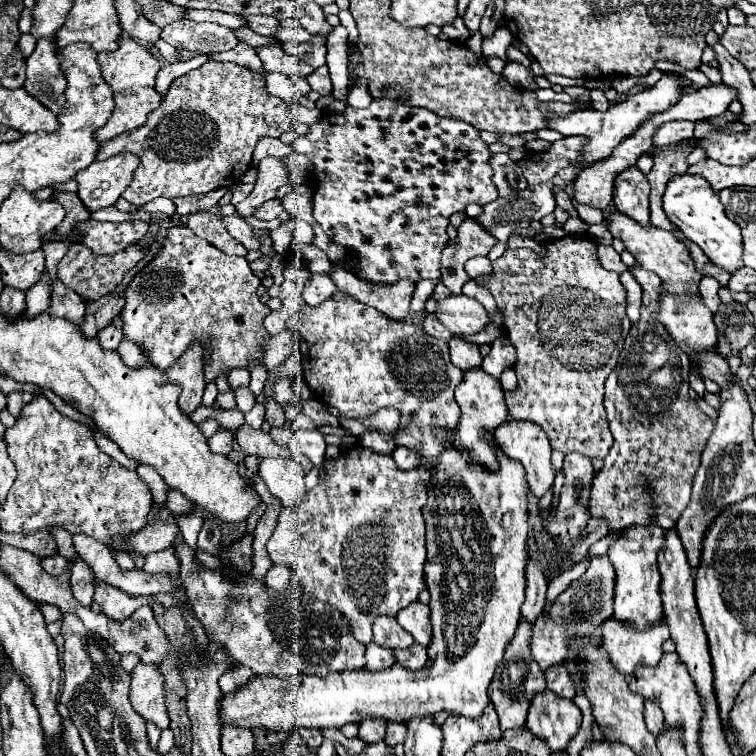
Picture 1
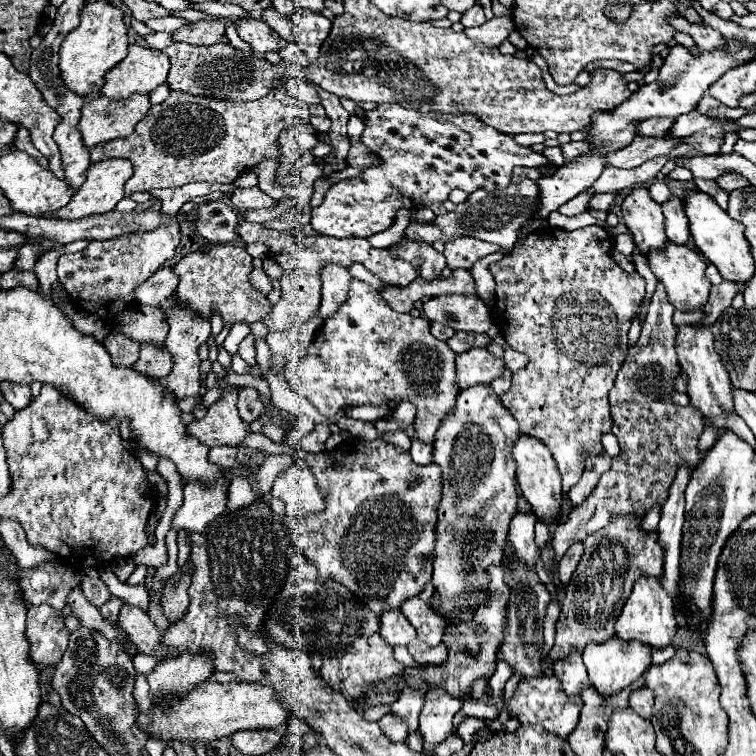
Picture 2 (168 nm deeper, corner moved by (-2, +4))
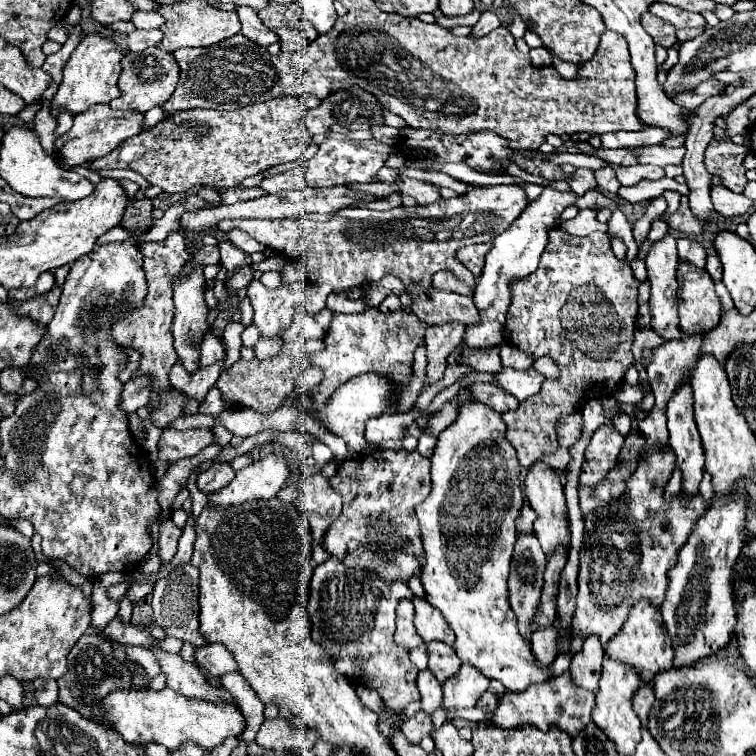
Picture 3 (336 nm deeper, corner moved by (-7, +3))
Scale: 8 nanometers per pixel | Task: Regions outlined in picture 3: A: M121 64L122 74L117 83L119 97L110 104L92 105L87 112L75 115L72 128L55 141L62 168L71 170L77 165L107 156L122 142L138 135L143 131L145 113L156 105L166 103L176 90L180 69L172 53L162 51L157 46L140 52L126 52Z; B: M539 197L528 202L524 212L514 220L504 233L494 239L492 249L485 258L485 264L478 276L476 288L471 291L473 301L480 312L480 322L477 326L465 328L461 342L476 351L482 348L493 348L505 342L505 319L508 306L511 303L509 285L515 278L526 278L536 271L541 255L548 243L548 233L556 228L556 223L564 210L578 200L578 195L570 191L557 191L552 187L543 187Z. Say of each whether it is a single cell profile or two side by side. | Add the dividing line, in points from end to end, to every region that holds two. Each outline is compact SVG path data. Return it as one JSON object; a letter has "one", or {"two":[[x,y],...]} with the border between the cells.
{"A":{"two":[[109,104],[111,108],[119,110],[132,108],[144,114]]},"B":"one"}

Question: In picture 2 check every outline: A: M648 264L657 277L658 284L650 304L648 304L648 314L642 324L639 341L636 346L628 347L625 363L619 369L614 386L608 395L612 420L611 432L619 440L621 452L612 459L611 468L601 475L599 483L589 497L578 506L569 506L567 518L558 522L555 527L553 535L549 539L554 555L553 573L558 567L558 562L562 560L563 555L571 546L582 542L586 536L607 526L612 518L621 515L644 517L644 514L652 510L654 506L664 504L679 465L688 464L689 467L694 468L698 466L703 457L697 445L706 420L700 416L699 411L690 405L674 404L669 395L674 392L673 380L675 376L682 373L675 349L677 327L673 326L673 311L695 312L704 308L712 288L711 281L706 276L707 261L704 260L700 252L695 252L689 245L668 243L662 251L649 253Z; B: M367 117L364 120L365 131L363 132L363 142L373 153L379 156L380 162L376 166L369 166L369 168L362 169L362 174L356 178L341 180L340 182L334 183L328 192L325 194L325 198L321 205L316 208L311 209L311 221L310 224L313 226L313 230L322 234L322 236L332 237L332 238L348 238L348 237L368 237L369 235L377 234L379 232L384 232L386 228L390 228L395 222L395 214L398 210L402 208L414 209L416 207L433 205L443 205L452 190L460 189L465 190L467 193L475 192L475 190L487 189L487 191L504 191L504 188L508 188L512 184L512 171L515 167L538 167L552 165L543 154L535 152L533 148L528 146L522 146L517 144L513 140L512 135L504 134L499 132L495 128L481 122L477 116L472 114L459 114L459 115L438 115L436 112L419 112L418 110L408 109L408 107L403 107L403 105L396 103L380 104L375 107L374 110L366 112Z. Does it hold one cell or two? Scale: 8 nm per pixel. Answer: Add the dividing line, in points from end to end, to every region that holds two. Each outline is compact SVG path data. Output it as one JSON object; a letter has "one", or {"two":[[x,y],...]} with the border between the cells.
{"A":{"two":[[658,283],[664,287],[667,299],[675,309]]},"B":"one"}

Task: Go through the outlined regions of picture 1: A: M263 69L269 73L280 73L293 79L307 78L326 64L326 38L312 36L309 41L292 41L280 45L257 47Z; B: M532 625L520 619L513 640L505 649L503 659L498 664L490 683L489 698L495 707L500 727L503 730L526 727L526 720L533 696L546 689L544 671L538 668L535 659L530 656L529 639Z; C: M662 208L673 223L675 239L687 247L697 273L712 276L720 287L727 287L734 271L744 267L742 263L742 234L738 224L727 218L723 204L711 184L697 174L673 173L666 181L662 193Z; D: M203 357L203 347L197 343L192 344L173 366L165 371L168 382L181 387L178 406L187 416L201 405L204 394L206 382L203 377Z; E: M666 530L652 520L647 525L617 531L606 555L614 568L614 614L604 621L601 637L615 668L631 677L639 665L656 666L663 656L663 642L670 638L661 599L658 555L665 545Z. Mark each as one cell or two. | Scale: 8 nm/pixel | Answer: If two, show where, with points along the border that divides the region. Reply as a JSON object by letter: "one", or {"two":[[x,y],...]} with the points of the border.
{"A":{"two":[[281,44],[285,52],[303,59],[313,69]]},"B":"one","C":{"two":[[675,227],[693,241],[714,263],[733,272]]},"D":"one","E":{"two":[[613,617],[632,622],[638,628],[646,627],[661,616],[663,617]]}}

